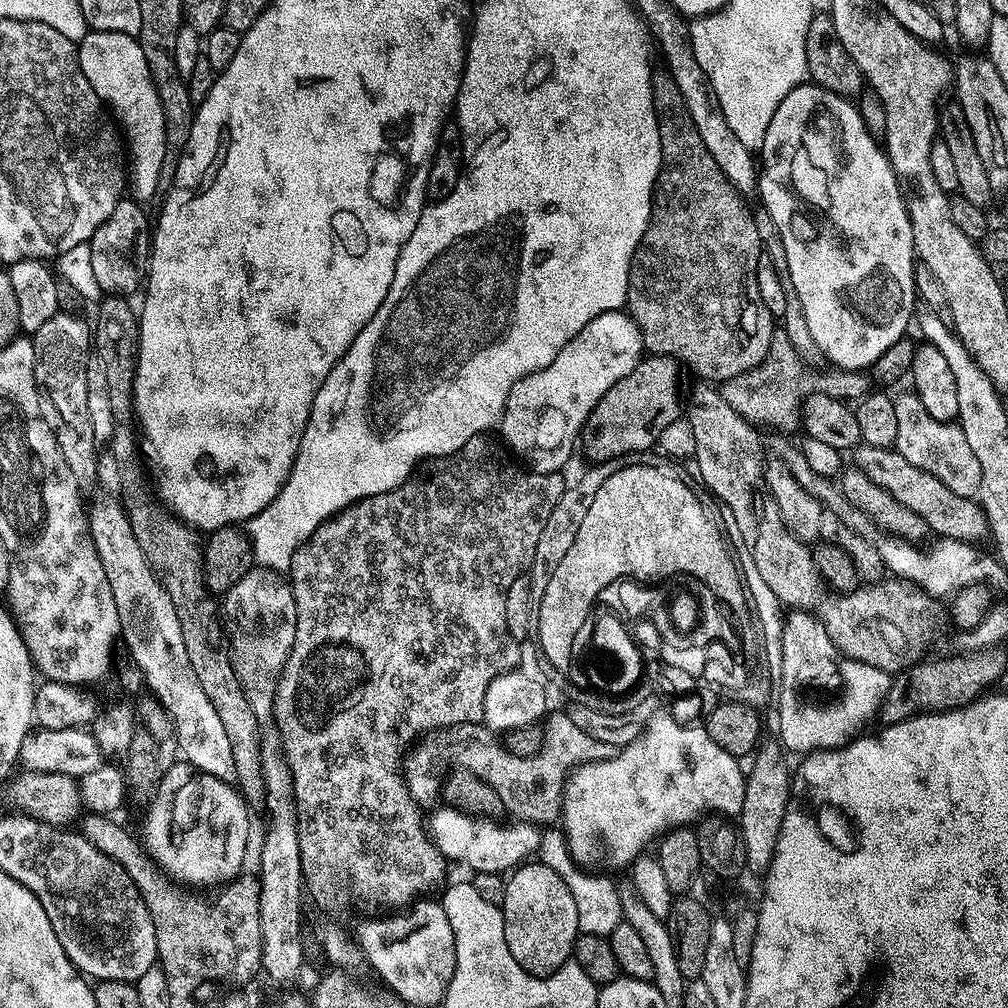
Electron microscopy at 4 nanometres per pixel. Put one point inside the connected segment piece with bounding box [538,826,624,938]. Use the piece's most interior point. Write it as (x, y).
(599, 907)

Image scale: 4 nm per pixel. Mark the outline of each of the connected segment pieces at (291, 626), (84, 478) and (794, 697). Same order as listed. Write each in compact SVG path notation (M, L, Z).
M254 566L245 576L238 578L238 582L234 582L234 586L230 586L228 592L223 593L222 612L226 617L227 627L230 629L230 655L234 670L238 674L238 682L250 702L250 710L254 710L256 721L262 726L267 725L271 719L272 699L276 696L276 682L294 646L296 603L292 585L274 569Z
M61 310L54 318L50 318L50 322L38 326L38 330L31 333L30 339L34 346L36 384L50 412L52 407L51 415L60 419L54 424L58 450L62 450L62 458L66 458L66 466L70 466L74 478L82 486L88 486L96 476L98 451L94 426L90 426L90 409L86 407L86 370L94 348L93 329L89 321L87 324L71 316L67 310Z
M806 610L787 613L782 638L782 682L778 687L778 740L789 753L807 754L851 744L871 720L877 719L891 685L889 673L861 660L841 656L815 615Z

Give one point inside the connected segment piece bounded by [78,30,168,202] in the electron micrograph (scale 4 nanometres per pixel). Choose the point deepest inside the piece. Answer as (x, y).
(114, 64)

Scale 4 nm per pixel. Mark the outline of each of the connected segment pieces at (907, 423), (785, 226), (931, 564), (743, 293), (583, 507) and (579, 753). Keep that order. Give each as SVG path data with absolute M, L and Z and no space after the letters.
M907 390L894 399L894 411L898 421L898 438L894 445L897 452L906 458L918 470L926 470L938 478L954 494L979 497L982 486L982 466L978 466L978 457L970 450L966 434L962 434L959 423L932 418L926 414L926 406L916 397L915 391Z
M803 82L797 85L796 88L790 90L786 94L782 102L778 103L778 108L774 110L774 118L770 118L770 126L766 126L766 138L764 144L758 149L758 197L760 196L759 203L770 212L770 217L774 218L774 223L778 226L778 231L782 234L782 243L786 250L786 261L789 267L790 280L793 283L794 291L798 294L798 302L802 304L802 311L805 314L805 324L809 327L810 338L814 345L815 351L821 352L826 359L832 364L837 364L837 369L840 370L868 370L871 369L872 363L877 360L879 356L886 351L886 346L894 346L894 342L905 339L906 333L904 332L914 320L914 309L918 304L918 297L916 294L916 270L914 267L914 249L912 243L914 242L914 234L910 230L910 218L908 217L908 211L904 205L904 195L900 193L900 183L896 180L894 170L890 166L887 155L882 151L881 145L877 142L877 139L872 135L871 132L866 130L866 126L862 122L860 117L860 109L851 99L834 94L830 90L820 87L819 84L811 82Z
M885 535L883 539L884 541L879 541L878 547L885 569L893 577L908 580L937 598L951 597L957 590L971 584L986 583L996 586L996 583L1006 575L1006 569L995 555L987 556L986 553L976 549L979 547L963 540L940 538L935 541L937 544L933 548L922 552L921 547L905 540L898 540L895 536Z
M653 71L652 73L652 101L654 102L654 114L658 126L658 138L660 139L660 172L656 176L656 188L652 192L652 213L648 219L646 230L640 239L640 245L632 255L632 265L628 275L628 303L626 311L632 317L632 321L640 328L644 339L644 347L653 356L673 356L676 361L692 372L700 375L699 379L704 382L723 382L734 378L738 374L746 374L762 358L766 358L766 350L770 350L772 333L774 331L774 318L770 310L766 310L766 302L762 302L762 294L758 294L758 258L762 255L762 245L758 238L757 227L752 217L753 209L744 200L745 197L726 178L714 162L710 150L706 150L706 142L698 138L698 130L690 118L690 110L686 110L686 102L682 98L682 90L674 82L671 71Z
M627 452L625 456L620 456L616 460L601 460L593 463L589 472L582 473L573 484L571 481L565 487L562 498L558 498L558 506L554 506L550 518L546 518L546 526L542 526L538 546L534 546L534 558L528 569L534 593L543 594L546 590L546 582L550 582L550 574L558 570L558 562L562 562L562 558L566 558L566 554L570 551L570 546L574 546L574 538L578 538L578 526L582 526L582 521L586 519L586 514L594 503L594 494L598 494L602 482L606 482L610 474L618 474L618 470L630 466L642 466L644 463L646 463L645 453Z
M554 710L546 718L546 745L532 757L514 757L508 753L501 737L483 723L455 724L452 728L443 729L437 736L430 734L421 739L411 749L402 771L408 781L408 789L416 794L419 793L420 783L431 778L432 763L436 759L449 760L453 769L482 778L482 782L486 782L486 786L502 798L504 811L511 819L548 826L561 815L564 782L571 769L594 760L609 760L619 753L620 748L583 733L570 721L567 711L560 710L558 713Z

